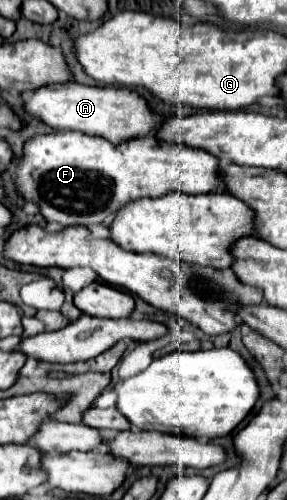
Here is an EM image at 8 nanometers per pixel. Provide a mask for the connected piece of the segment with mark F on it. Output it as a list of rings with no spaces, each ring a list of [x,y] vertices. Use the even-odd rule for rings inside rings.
[[[55,132],[27,140],[17,170],[17,188],[27,202],[39,206],[47,222],[61,226],[101,224],[125,204],[139,198],[161,198],[169,192],[225,192],[219,160],[201,148],[165,142],[157,136],[111,144],[83,132]]]

